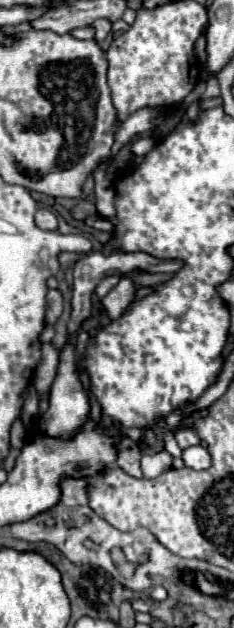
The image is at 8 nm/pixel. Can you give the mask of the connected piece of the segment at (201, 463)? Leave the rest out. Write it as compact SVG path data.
M190 446L190 448L186 448L182 452L182 460L184 460L184 464L188 468L194 468L194 470L206 470L206 468L210 468L210 462L212 462L208 450L202 448L202 446Z

